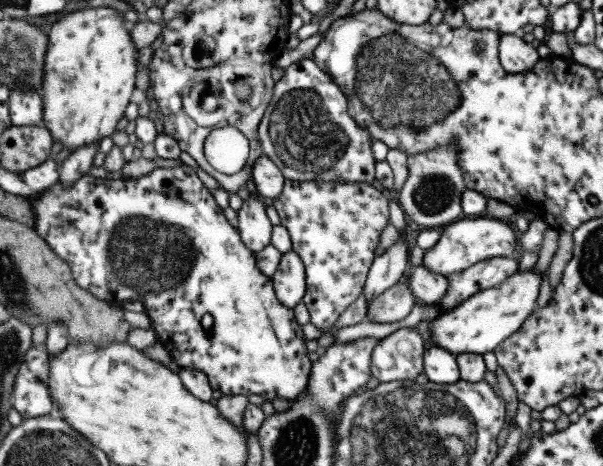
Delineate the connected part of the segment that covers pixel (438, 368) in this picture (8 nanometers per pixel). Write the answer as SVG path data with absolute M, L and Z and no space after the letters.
M428 345L425 350L424 372L429 382L440 384L441 387L461 379L456 355L435 345Z

